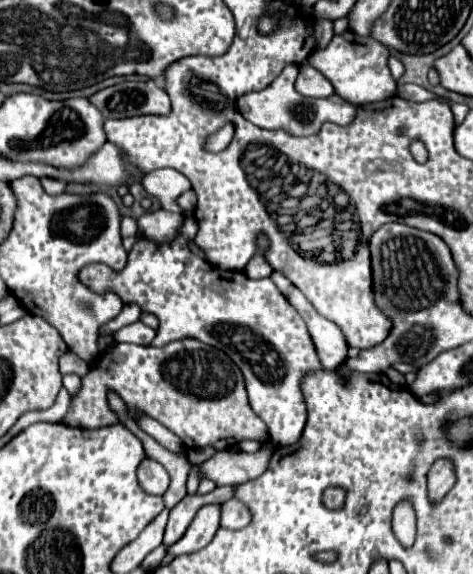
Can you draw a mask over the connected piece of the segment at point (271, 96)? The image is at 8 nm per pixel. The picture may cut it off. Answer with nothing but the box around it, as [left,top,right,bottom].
[238,64,356,136]

